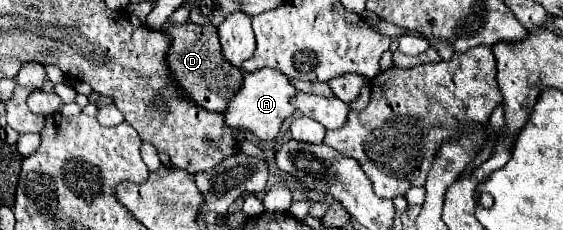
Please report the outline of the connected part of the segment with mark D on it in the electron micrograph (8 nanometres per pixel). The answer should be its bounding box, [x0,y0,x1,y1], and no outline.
[164,21,244,111]

